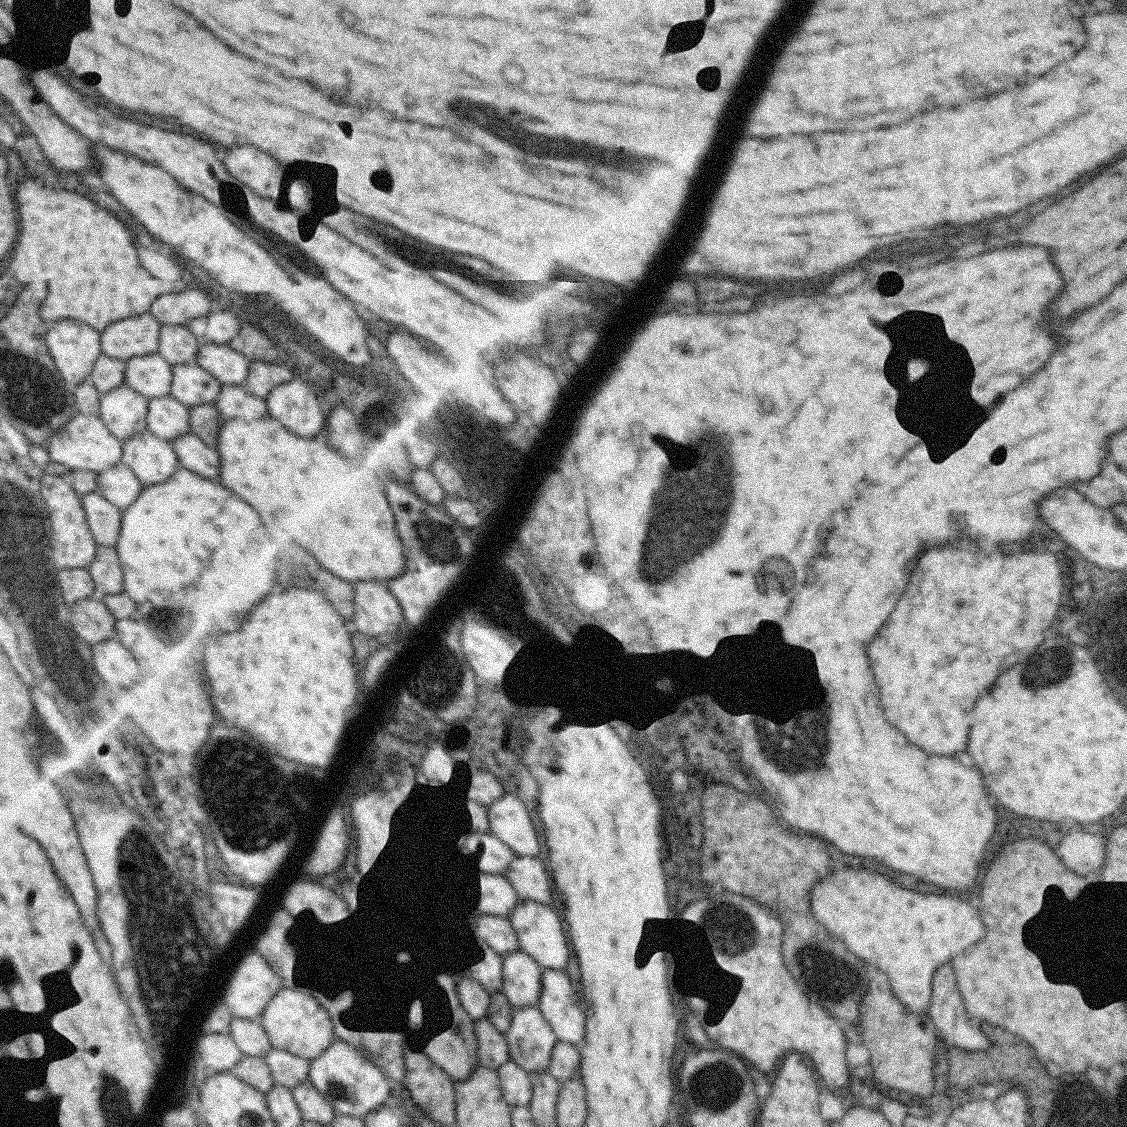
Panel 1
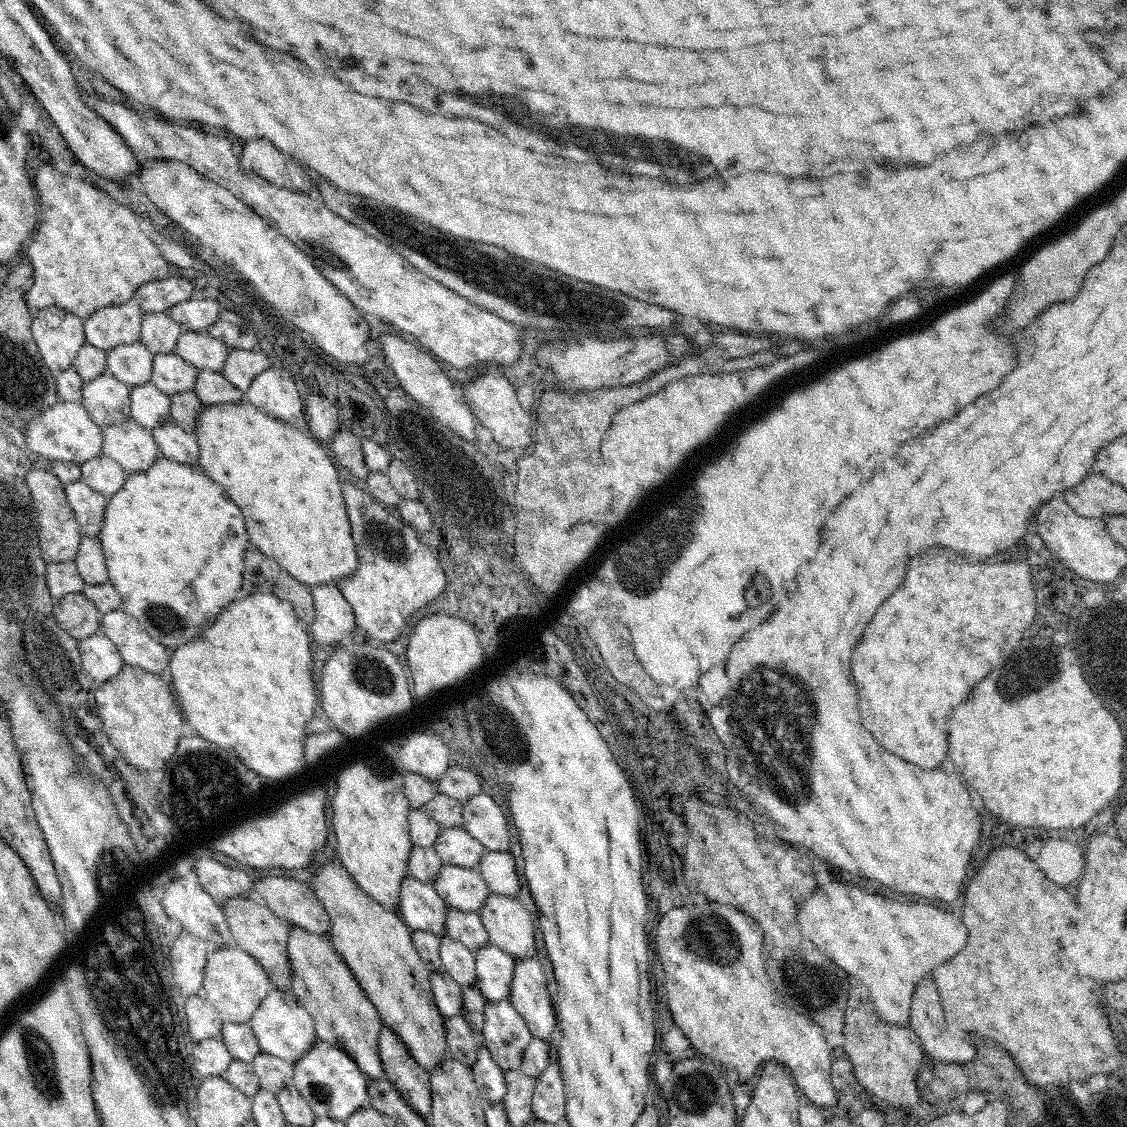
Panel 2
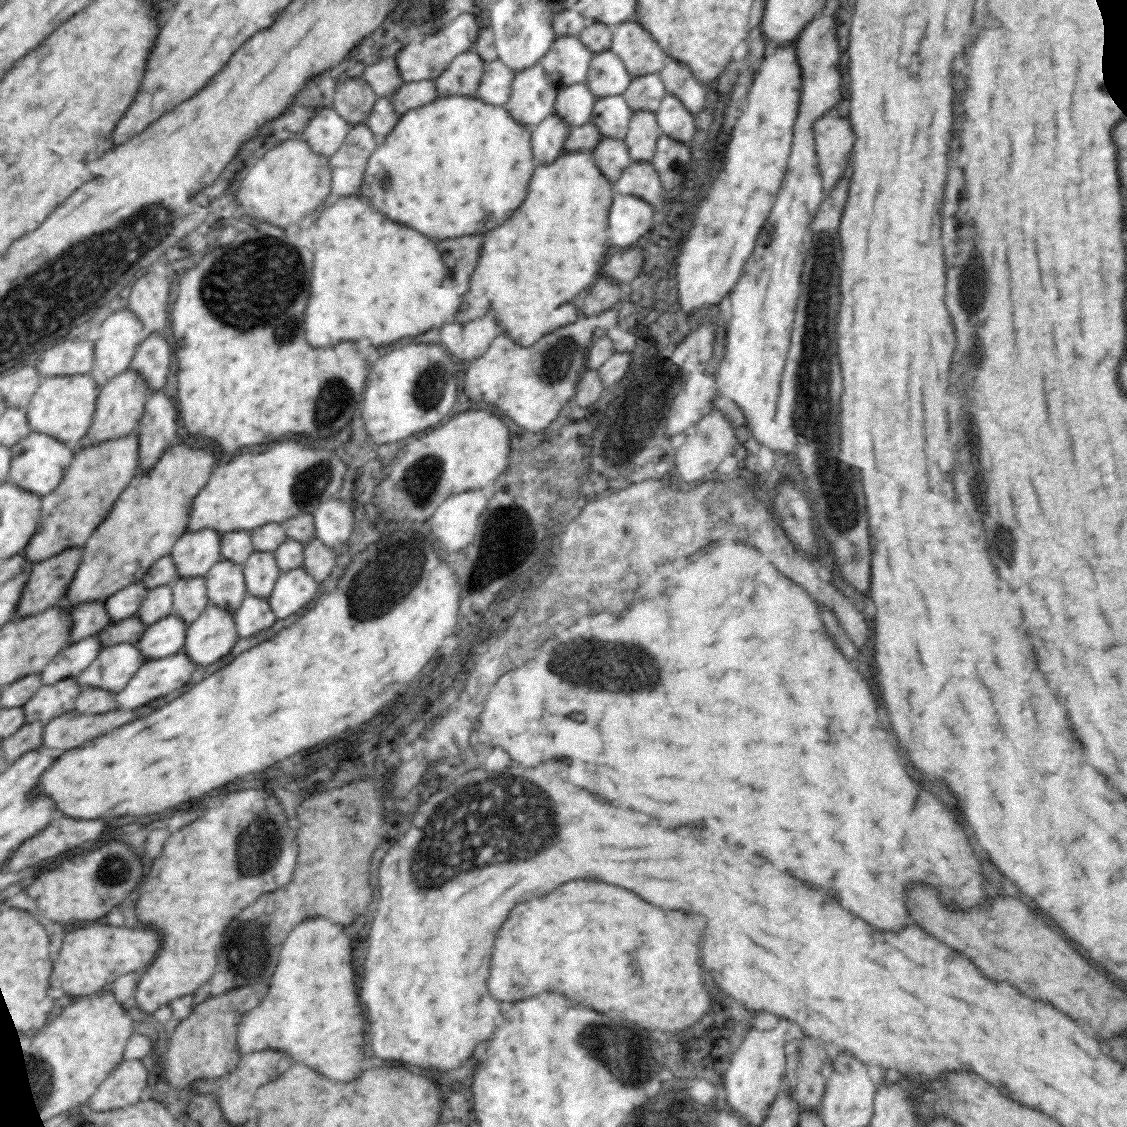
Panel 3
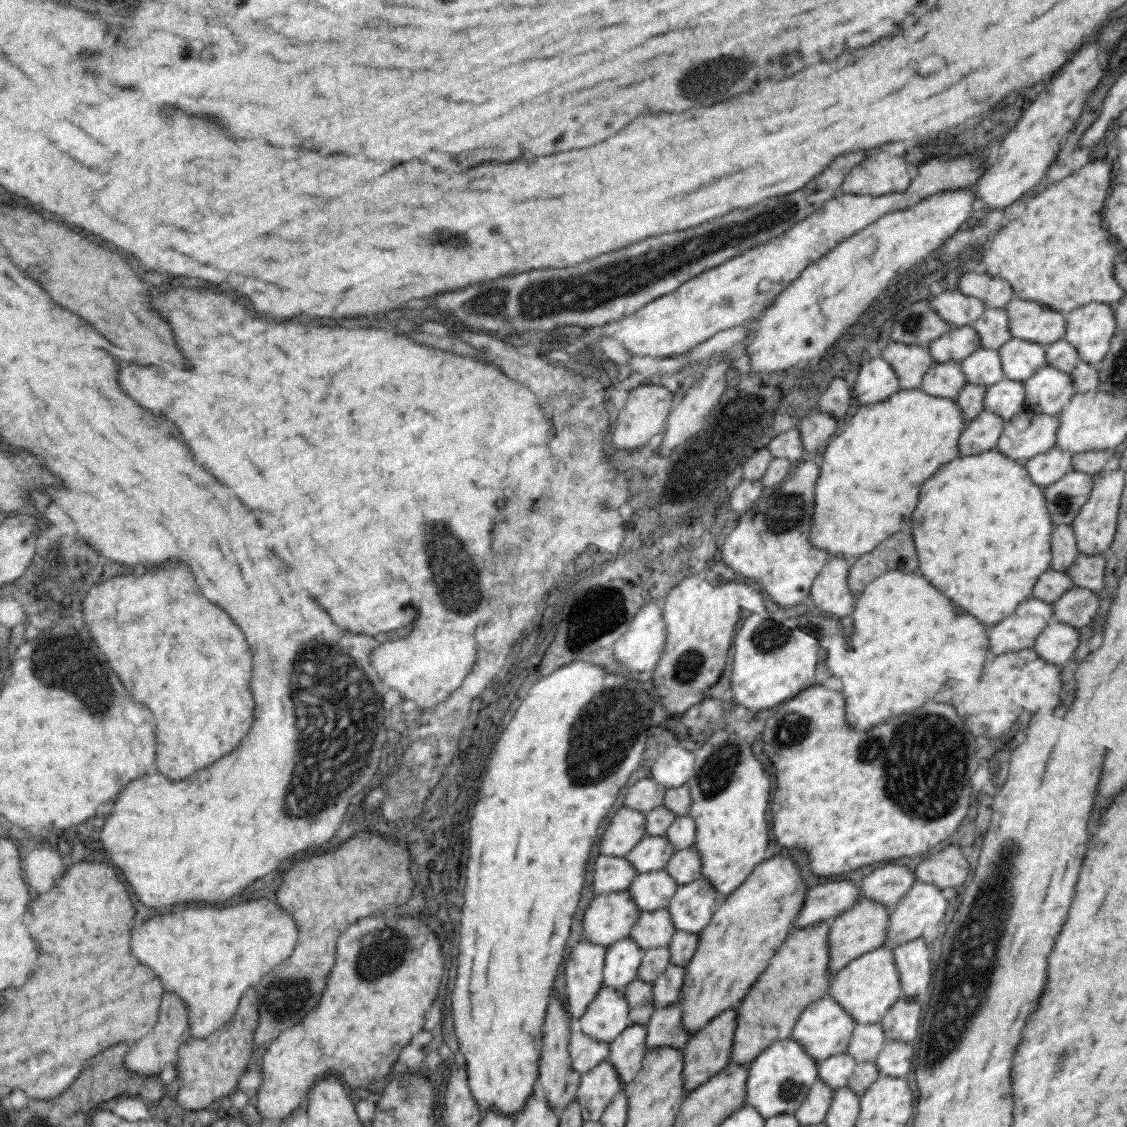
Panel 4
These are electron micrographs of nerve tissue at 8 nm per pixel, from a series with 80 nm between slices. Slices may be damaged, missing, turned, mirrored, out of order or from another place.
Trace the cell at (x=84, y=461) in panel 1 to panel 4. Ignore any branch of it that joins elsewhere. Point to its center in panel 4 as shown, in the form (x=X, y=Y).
(x=1096, y=420)

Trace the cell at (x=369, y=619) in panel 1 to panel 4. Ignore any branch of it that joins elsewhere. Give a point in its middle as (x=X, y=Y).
(x=829, y=589)

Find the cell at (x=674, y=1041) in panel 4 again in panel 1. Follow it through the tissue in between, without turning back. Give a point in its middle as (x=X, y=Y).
(x=493, y=1050)

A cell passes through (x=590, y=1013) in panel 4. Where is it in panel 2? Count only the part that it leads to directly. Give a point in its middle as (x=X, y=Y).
(x=505, y=1033)

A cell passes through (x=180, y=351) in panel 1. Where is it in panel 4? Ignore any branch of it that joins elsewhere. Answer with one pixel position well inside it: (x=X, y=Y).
(x=993, y=328)

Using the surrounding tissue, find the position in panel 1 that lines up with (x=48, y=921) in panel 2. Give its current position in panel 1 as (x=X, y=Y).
(x=73, y=901)

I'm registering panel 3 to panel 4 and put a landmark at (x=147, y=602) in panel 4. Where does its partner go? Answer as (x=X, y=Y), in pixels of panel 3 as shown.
(x=663, y=963)

